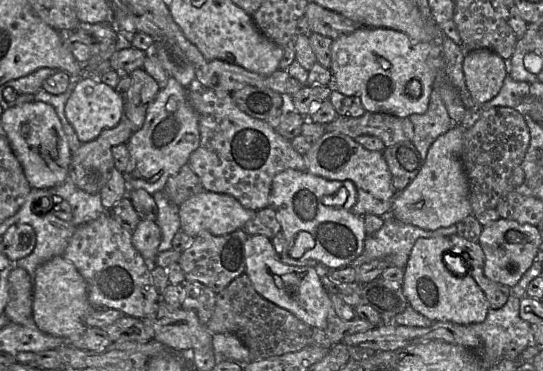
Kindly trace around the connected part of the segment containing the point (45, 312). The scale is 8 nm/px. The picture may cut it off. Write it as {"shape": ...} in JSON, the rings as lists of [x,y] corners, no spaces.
{"shape":[[[55,256],[52,259],[41,264],[35,271],[33,282],[33,301],[32,317],[36,326],[44,333],[57,337],[80,336],[85,328],[85,316],[92,309],[111,309],[111,308],[93,308],[87,296],[87,285],[84,278],[78,272],[76,267],[63,256]]]}

